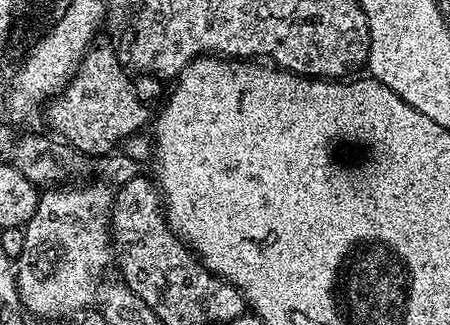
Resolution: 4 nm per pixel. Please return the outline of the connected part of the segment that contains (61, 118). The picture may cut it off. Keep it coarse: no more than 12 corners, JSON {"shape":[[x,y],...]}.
{"shape":[[93,46],[42,119],[107,156],[149,126],[120,56]]}

